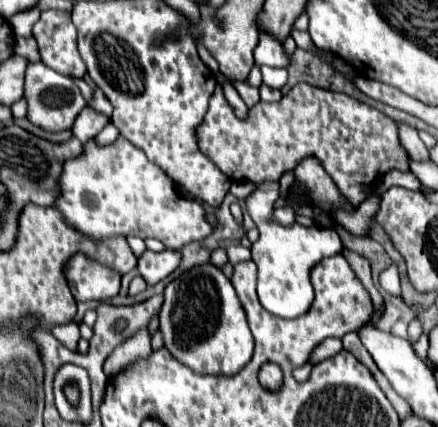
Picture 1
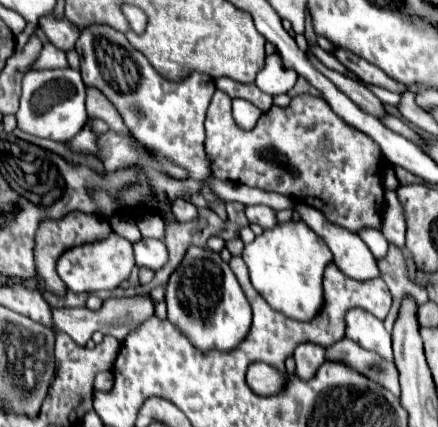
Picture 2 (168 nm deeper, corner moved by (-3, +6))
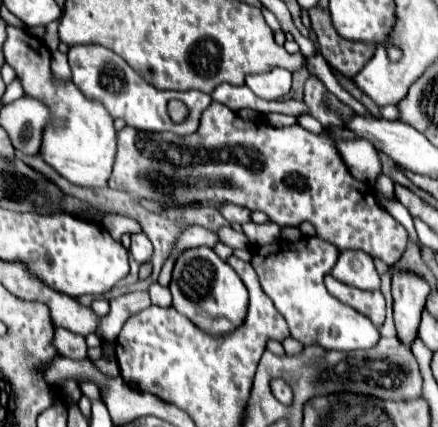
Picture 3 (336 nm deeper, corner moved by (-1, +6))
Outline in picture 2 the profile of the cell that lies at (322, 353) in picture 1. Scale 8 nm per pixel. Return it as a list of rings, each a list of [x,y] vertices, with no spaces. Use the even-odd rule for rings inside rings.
[[[300,344],[294,350],[294,360],[296,360],[296,376],[308,380],[326,360],[326,348],[320,344]]]

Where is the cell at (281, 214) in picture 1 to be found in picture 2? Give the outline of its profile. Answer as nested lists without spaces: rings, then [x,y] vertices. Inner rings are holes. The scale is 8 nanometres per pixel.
[[[248,206],[246,216],[248,216],[250,224],[260,224],[262,228],[274,228],[278,224],[276,210],[272,210],[268,206]]]

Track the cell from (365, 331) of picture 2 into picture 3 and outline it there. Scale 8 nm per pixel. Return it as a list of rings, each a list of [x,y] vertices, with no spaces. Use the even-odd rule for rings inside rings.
[[[318,236],[300,238],[298,242],[274,242],[254,248],[252,266],[260,278],[262,290],[286,318],[290,336],[294,340],[302,344],[318,344],[326,350],[368,350],[380,340],[378,328],[364,314],[336,300],[324,286],[324,276],[336,264],[338,254],[340,250],[330,242],[318,248]]]

